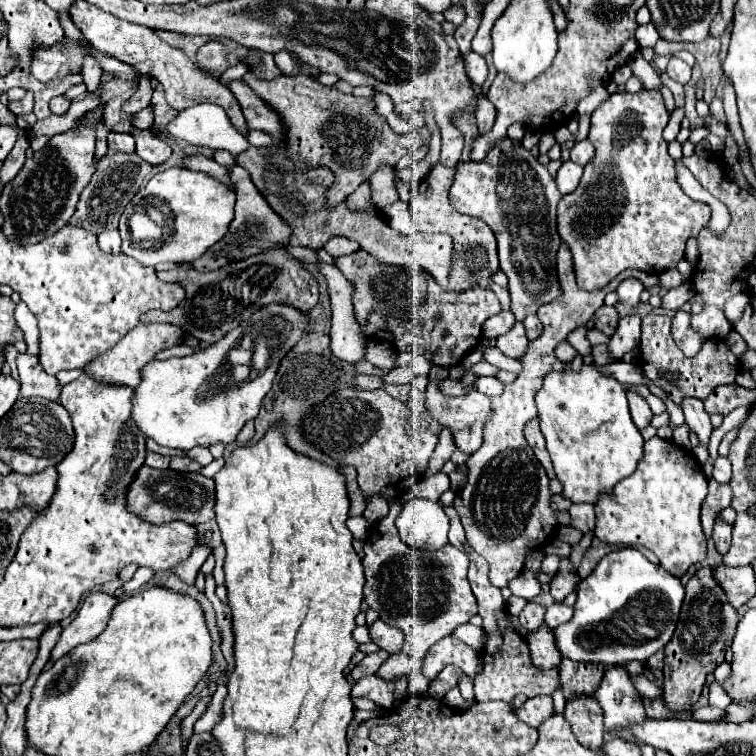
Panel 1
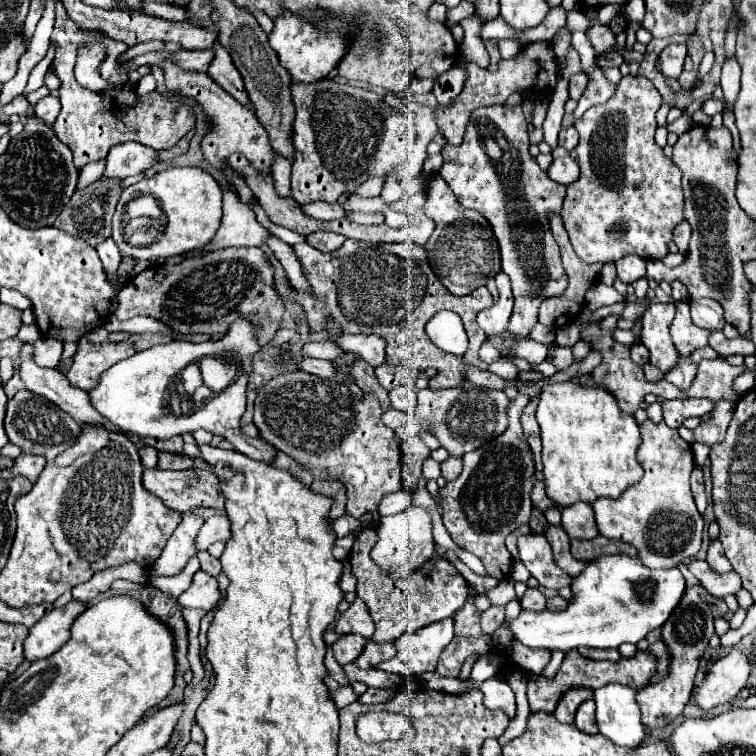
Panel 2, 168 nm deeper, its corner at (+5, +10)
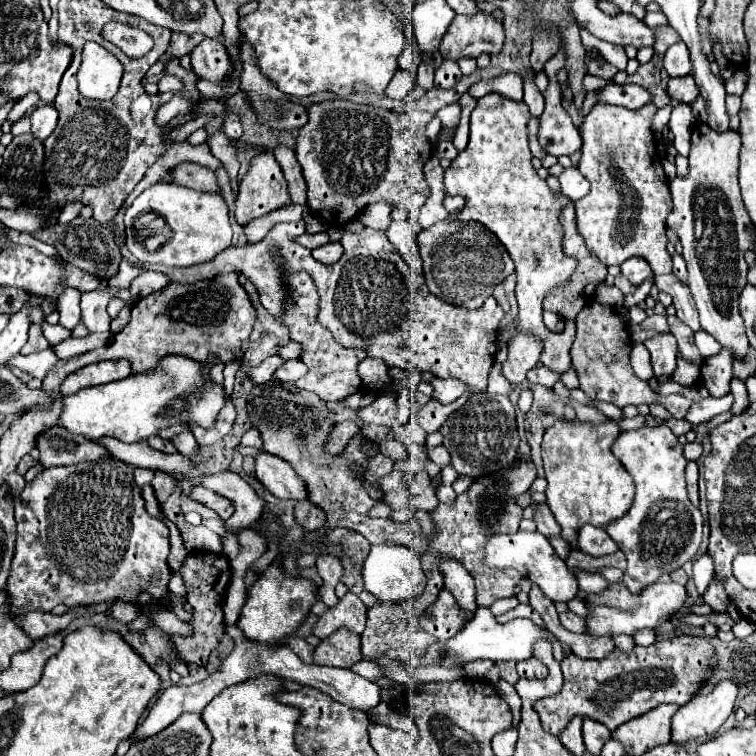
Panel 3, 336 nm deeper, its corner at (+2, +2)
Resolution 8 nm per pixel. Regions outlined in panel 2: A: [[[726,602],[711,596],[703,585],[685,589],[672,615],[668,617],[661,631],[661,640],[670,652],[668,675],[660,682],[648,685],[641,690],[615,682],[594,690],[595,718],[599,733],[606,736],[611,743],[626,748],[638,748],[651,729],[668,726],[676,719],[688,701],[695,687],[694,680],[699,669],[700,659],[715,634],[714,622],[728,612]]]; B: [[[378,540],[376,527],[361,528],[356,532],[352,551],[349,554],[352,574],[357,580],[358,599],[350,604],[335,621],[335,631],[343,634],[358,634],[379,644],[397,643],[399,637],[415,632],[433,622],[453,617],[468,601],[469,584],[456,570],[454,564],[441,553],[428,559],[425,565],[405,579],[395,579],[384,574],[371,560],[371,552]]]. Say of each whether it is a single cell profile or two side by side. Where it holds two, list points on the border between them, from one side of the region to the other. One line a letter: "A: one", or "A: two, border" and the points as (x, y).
A: two, border (637, 690), (635, 699), (640, 711), (641, 723), (647, 732)
B: two, border (358, 599), (365, 604), (373, 619), (373, 638)

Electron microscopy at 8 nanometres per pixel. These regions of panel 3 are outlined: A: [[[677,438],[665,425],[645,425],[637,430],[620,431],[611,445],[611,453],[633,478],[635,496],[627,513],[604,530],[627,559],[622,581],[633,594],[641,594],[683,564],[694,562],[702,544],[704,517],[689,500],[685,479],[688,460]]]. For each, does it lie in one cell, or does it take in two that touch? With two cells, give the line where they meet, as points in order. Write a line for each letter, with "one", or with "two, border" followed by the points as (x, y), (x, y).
A: one

